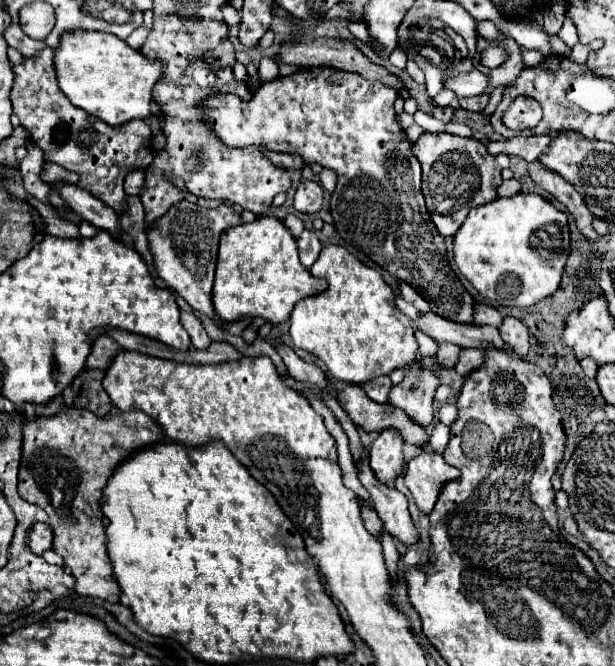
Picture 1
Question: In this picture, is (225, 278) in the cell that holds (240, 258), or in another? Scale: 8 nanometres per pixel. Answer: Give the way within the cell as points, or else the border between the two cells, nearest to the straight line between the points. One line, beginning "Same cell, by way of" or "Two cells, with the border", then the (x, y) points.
Same cell, by way of (222, 270)

